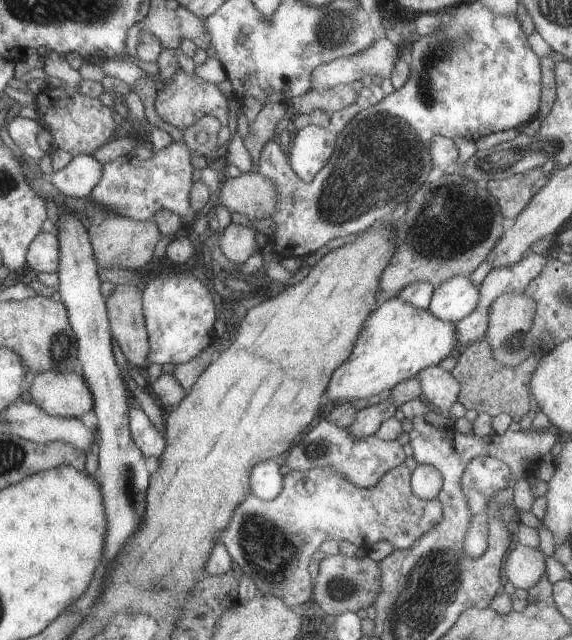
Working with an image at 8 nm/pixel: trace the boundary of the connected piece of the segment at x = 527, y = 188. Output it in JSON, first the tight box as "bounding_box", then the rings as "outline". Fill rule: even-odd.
{"bounding_box":[484,167,549,220],"outline":[[[542,167],[513,175],[501,181],[488,181],[484,184],[487,193],[499,202],[503,216],[507,220],[515,218],[531,200],[547,184],[549,176],[545,176]]]}

